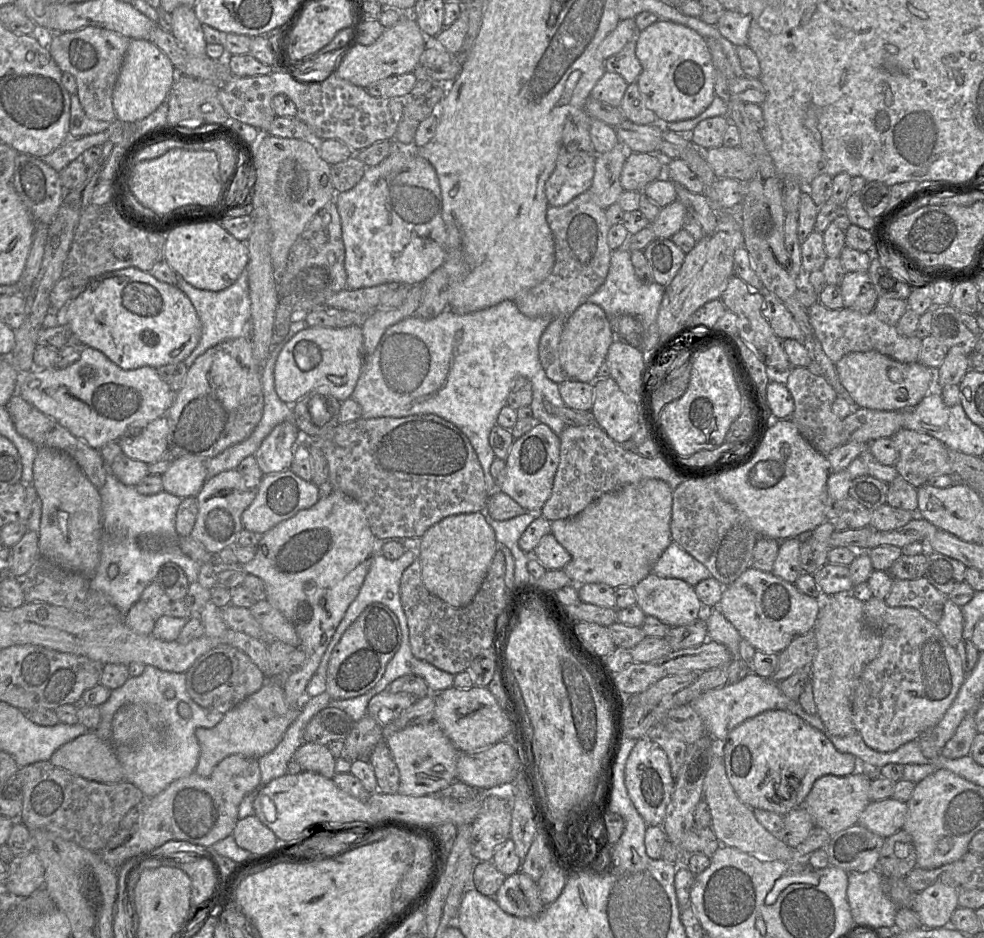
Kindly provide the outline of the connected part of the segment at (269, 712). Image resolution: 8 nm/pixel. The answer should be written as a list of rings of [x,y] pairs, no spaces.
[[[267,680],[257,692],[226,712],[215,727],[209,729],[199,727],[195,730],[200,745],[200,756],[195,773],[208,777],[223,759],[233,754],[259,759],[270,753],[281,742],[300,712],[301,709],[293,708],[288,704],[283,687],[278,680]]]

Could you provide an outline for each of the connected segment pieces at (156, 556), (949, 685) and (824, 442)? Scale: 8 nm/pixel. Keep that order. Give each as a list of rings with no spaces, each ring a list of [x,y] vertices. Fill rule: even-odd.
[[[110,472],[98,492],[102,503],[103,533],[99,564],[94,576],[88,579],[92,589],[108,596],[122,614],[125,614],[139,601],[144,589],[156,577],[160,567],[166,563],[173,562],[179,565],[190,583],[198,581],[201,564],[186,555],[177,544],[159,551],[151,551],[141,548],[138,543],[138,537],[143,533],[173,536],[178,539],[180,536],[175,528],[176,513],[183,498],[164,490],[151,495],[140,494],[135,486],[121,483]],[[112,564],[118,568],[114,578],[108,576],[108,568]]]
[[[872,596],[868,601],[864,602],[864,620],[869,627],[879,633],[882,645],[878,656],[864,668],[858,685],[854,690],[852,697],[853,722],[857,732],[860,733],[867,746],[878,752],[887,753],[897,750],[907,742],[917,740],[921,734],[933,729],[943,719],[948,708],[953,703],[967,674],[962,667],[961,659],[955,647],[947,642],[937,625],[925,618],[917,609],[912,607],[889,607],[885,600]]]
[[[792,367],[787,373],[786,388],[794,401],[794,411],[789,419],[815,450],[827,456],[833,449],[848,442],[844,422],[833,412],[837,393],[823,376],[815,375],[807,367]]]

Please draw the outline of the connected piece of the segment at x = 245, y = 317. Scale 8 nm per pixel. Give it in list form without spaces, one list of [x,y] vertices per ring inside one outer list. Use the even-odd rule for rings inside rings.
[[[245,269],[237,281],[222,291],[206,291],[193,287],[180,275],[177,275],[176,286],[190,299],[201,322],[201,338],[197,347],[183,361],[190,368],[195,360],[215,345],[239,338],[244,335],[244,327],[251,322],[251,303],[249,296],[249,283]]]

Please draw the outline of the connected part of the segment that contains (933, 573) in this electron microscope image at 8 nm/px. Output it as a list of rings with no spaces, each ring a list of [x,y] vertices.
[[[927,551],[928,562],[924,577],[942,594],[949,595],[965,581],[967,567],[960,562],[934,551]]]

